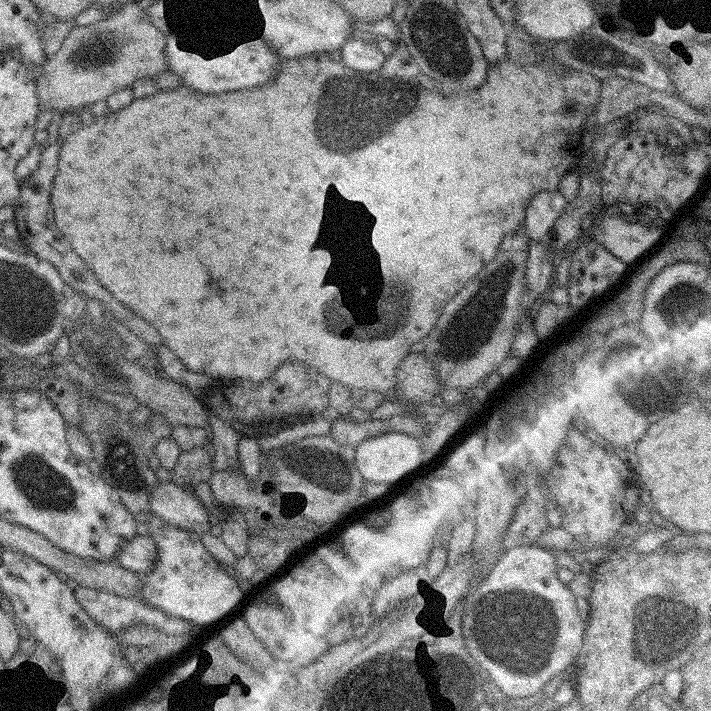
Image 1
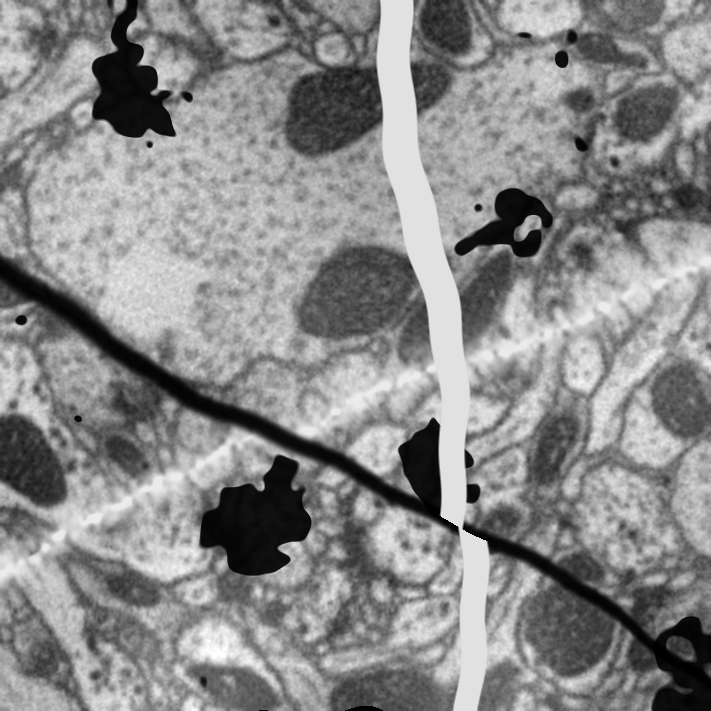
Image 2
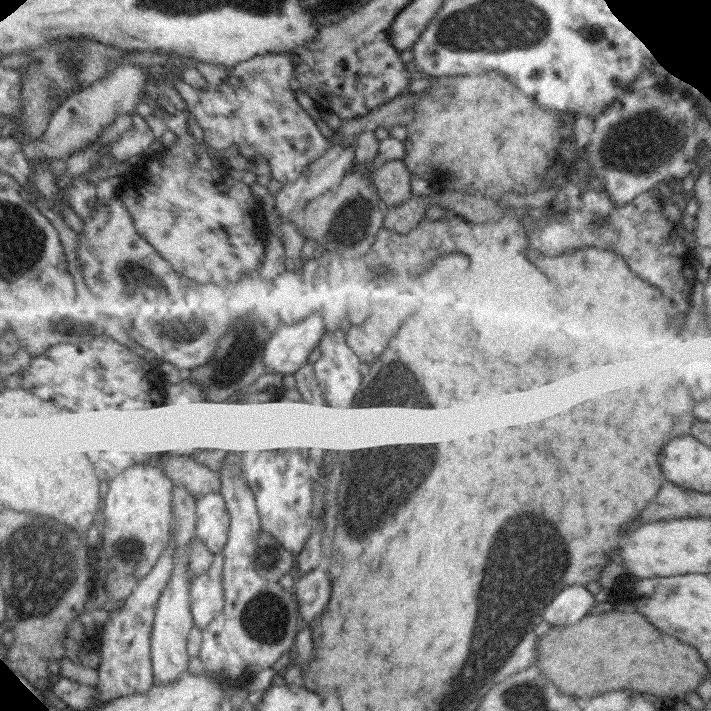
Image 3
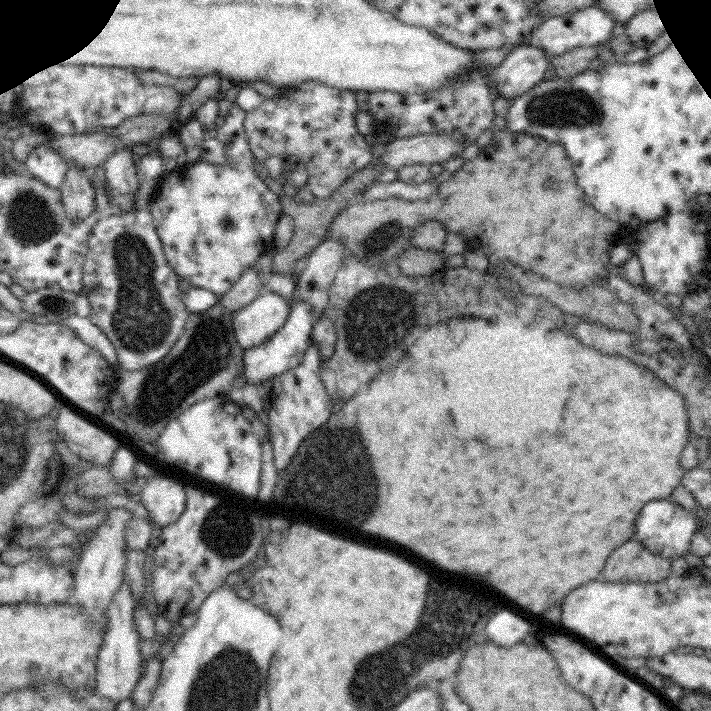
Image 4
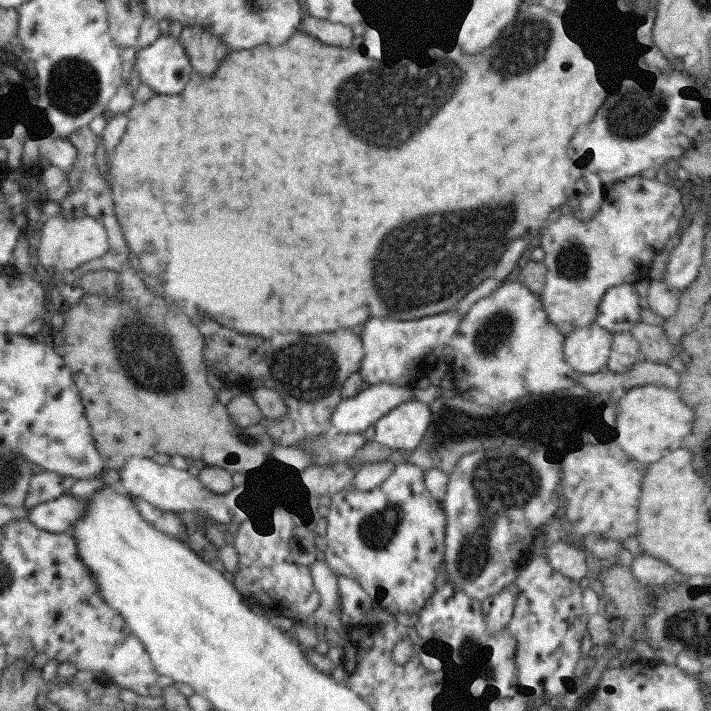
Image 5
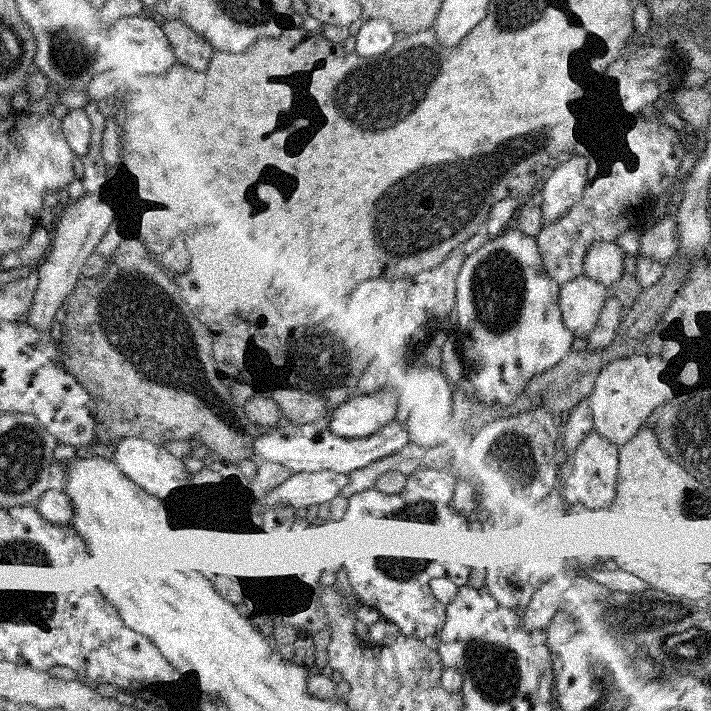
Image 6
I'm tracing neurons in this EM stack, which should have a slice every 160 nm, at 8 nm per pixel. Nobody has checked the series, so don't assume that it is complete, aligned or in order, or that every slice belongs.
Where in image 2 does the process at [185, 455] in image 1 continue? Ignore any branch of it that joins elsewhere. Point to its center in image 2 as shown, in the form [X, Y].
[195, 423]

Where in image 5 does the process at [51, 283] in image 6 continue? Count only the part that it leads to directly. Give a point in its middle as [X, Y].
[63, 245]

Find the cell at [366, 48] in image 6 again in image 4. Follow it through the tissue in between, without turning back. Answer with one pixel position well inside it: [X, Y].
[510, 625]

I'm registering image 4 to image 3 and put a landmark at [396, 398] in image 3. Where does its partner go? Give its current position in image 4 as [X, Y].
[349, 453]

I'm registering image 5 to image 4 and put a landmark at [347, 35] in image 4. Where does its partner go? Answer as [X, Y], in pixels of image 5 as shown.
[187, 629]

